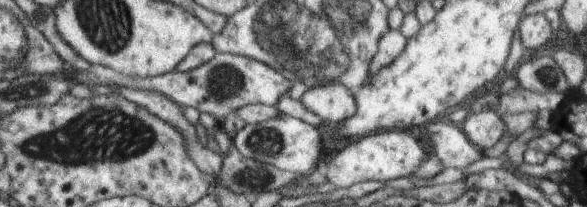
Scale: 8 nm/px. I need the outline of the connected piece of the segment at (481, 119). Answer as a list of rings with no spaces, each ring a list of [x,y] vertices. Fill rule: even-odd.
[[[490,107],[483,108],[477,114],[468,114],[461,127],[468,140],[483,150],[494,146],[506,130],[502,117]]]

